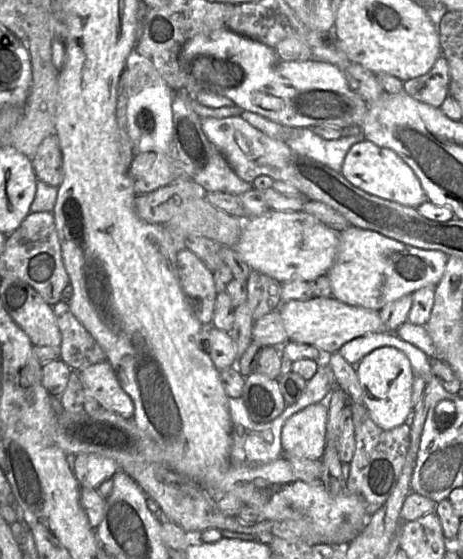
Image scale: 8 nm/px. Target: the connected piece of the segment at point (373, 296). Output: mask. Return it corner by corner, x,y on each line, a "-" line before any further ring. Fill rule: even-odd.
350,225
339,232
337,255
326,276
335,299
380,311
387,303
404,295
413,294
425,286
436,286
447,259
442,251
407,245
378,232

